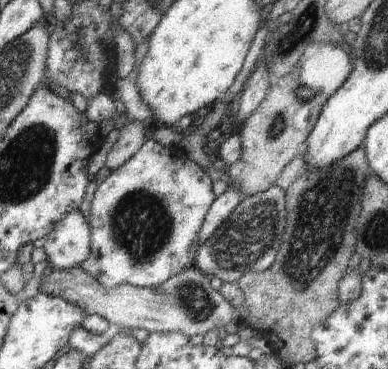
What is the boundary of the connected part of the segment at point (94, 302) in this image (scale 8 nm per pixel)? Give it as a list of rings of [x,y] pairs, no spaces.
[[[191,266],[157,286],[136,287],[121,283],[109,288],[97,282],[81,267],[62,271],[48,268],[43,274],[38,292],[61,297],[82,308],[86,315],[99,315],[110,324],[117,324],[121,330],[145,328],[148,333],[175,331],[191,338],[195,334],[205,335],[219,329],[238,315],[229,301],[211,287],[210,279],[195,266]]]

